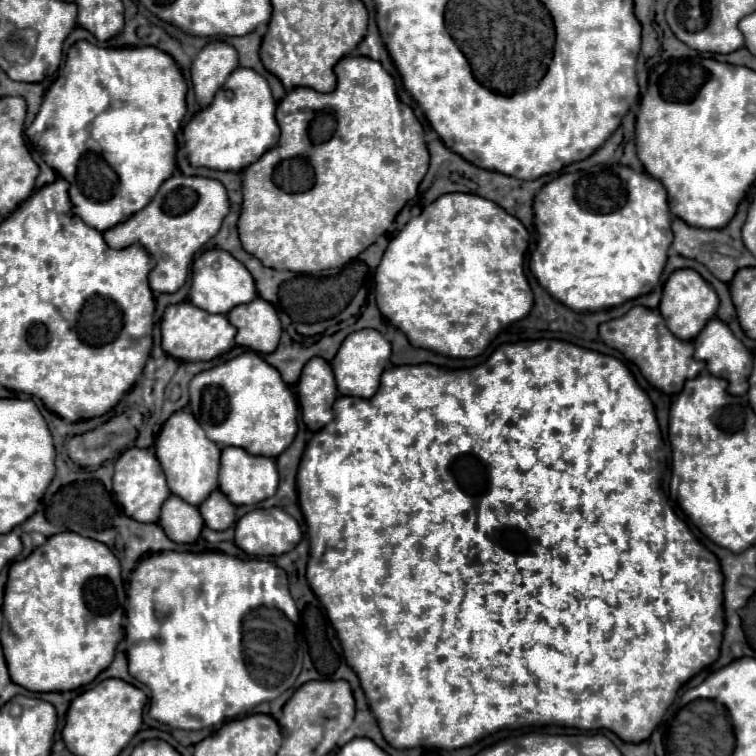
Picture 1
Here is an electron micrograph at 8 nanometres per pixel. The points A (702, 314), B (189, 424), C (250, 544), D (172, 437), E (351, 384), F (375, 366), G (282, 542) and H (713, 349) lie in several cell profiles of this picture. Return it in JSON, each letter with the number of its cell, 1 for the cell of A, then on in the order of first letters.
{"A":1,"B":2,"C":3,"D":2,"E":4,"F":4,"G":3,"H":5}

